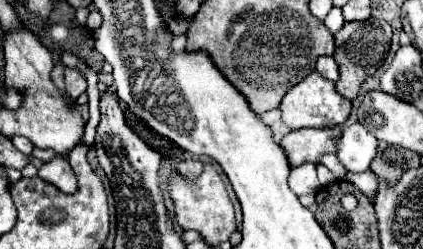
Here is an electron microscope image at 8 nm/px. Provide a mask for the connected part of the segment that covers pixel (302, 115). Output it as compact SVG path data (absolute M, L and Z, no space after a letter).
M317 72L295 84L281 100L279 110L281 110L281 120L291 128L291 130L301 130L301 128L333 128L339 126L347 120L351 112L351 102L341 98L337 90L333 90L335 84L327 82L321 78Z

